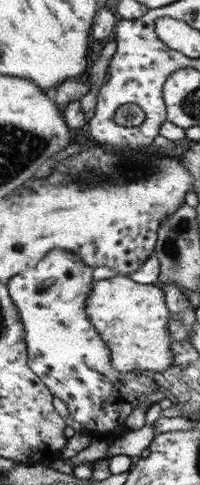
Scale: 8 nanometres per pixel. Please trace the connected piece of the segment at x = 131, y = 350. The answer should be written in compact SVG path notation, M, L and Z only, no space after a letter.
M116 274L104 280L95 280L86 298L84 314L96 329L98 337L110 350L110 365L118 373L141 371L162 372L170 368L172 353L168 333L169 311L161 287L140 284L127 275Z

